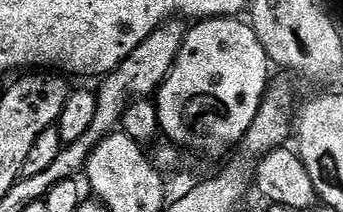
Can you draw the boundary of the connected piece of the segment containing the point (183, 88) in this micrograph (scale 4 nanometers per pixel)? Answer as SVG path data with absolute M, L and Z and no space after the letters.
M210 17L196 22L197 25L188 30L185 42L175 59L175 67L171 67L169 78L161 84L155 94L155 104L161 133L172 144L194 149L197 153L210 153L217 157L229 148L240 146L245 140L251 123L255 123L255 115L259 115L259 107L265 102L265 95L270 88L269 69L271 62L267 51L263 51L263 43L259 43L259 35L255 35L248 20L237 17Z

